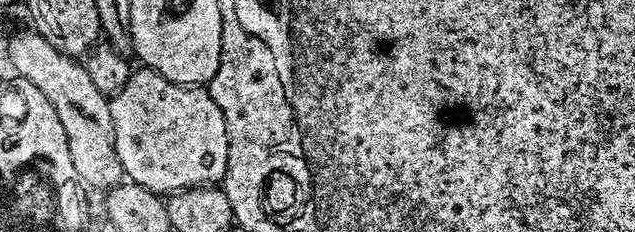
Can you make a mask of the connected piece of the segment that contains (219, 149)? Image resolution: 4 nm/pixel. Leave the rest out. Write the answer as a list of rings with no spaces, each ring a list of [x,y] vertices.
[[[143,66],[137,67],[129,75],[128,81],[121,84],[118,91],[111,97],[108,109],[112,115],[112,133],[114,134],[114,146],[118,154],[118,162],[124,168],[125,177],[131,183],[141,184],[146,190],[157,194],[177,194],[184,189],[198,189],[205,186],[216,186],[221,183],[228,169],[228,135],[226,134],[226,122],[222,118],[222,110],[214,102],[214,98],[200,86],[189,86],[187,84],[175,84],[167,80],[165,76],[160,76],[151,68]]]

